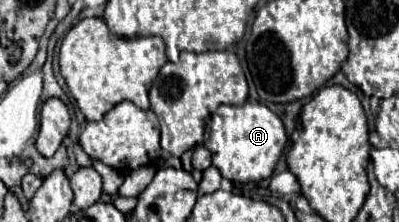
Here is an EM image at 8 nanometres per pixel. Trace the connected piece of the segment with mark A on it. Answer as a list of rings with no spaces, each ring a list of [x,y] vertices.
[[[241,104],[241,106],[219,106],[211,114],[209,140],[205,148],[213,154],[213,166],[219,168],[221,176],[231,182],[259,182],[273,174],[279,156],[283,154],[287,134],[281,118],[271,112],[265,104]]]

